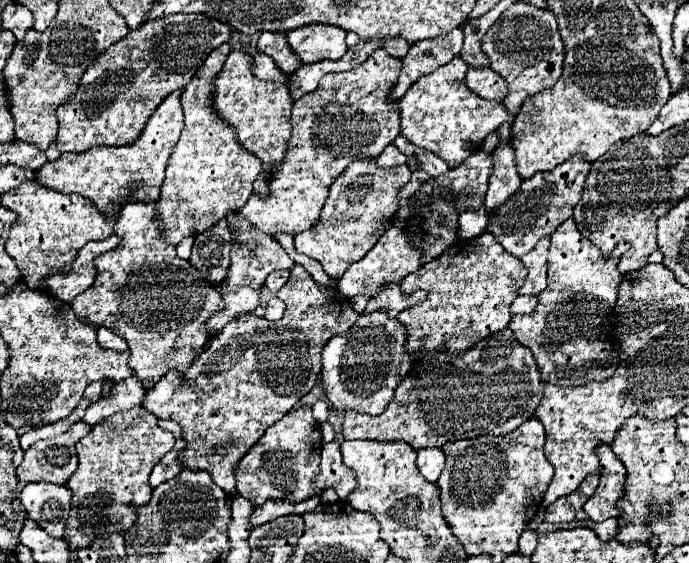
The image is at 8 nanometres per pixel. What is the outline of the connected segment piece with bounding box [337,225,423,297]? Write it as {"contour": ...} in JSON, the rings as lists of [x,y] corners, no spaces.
{"contour":[[[393,225],[391,229],[387,229],[379,243],[357,263],[351,263],[349,269],[345,271],[345,275],[337,281],[337,287],[343,295],[353,297],[353,295],[369,295],[375,297],[381,289],[385,289],[391,283],[399,283],[405,275],[419,271],[421,259],[419,259],[419,251],[415,251],[415,247],[411,247],[409,239],[405,237],[405,231],[401,225]]]}

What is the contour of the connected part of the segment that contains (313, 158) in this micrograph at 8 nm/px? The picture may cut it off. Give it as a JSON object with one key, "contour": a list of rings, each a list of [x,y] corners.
{"contour":[[[375,49],[357,69],[325,75],[313,93],[303,95],[293,103],[293,135],[281,169],[271,177],[269,199],[263,201],[261,197],[251,195],[247,205],[237,213],[267,235],[297,235],[313,227],[333,179],[359,157],[377,159],[399,135],[399,103],[389,101],[387,97],[399,73],[401,59],[391,57],[385,49]]]}

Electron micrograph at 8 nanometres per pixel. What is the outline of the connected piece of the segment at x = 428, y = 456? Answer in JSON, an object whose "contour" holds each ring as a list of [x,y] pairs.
{"contour":[[[419,449],[417,455],[419,455],[417,467],[419,467],[421,475],[427,481],[435,483],[439,479],[439,475],[441,475],[443,467],[445,467],[445,455],[443,455],[443,451],[441,449]]]}

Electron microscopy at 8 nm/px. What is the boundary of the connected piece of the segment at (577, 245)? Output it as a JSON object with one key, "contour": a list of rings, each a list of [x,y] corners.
{"contour":[[[567,219],[553,235],[549,247],[549,285],[539,295],[539,303],[531,315],[513,314],[509,327],[513,329],[515,339],[533,351],[533,357],[539,365],[541,379],[545,383],[553,383],[559,387],[579,387],[587,381],[603,381],[615,373],[619,367],[619,347],[611,345],[611,327],[613,327],[613,311],[617,301],[617,289],[623,281],[623,275],[617,269],[619,257],[627,253],[627,241],[621,241],[609,257],[605,257],[599,247],[595,247],[589,239],[585,239],[575,221]]]}

